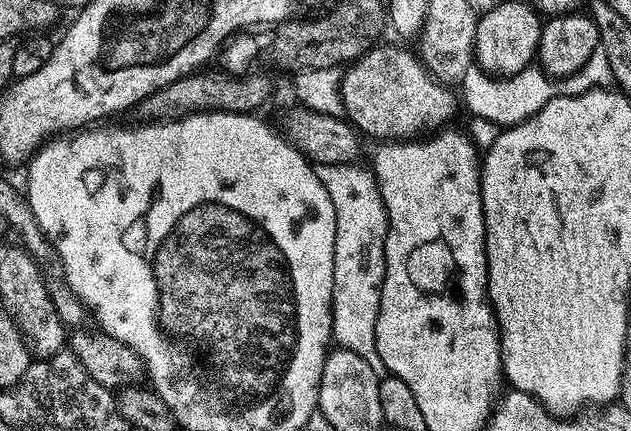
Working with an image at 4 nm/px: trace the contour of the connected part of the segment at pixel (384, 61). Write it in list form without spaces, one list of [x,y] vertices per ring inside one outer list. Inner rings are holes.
[[[385,44],[374,45],[340,74],[340,96],[349,124],[364,136],[366,133],[381,137],[377,139],[413,139],[450,122],[447,120],[457,105],[459,109],[458,94],[441,84],[414,50],[412,53],[401,45]]]

